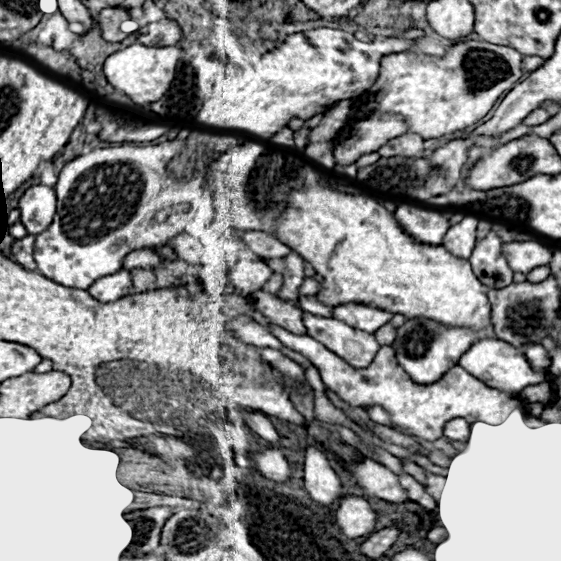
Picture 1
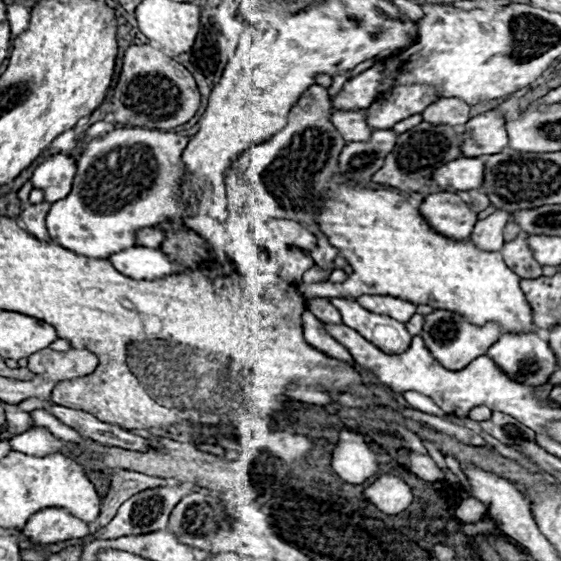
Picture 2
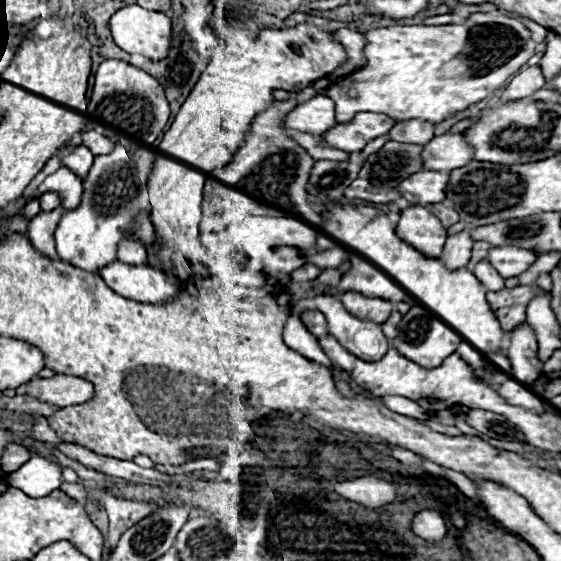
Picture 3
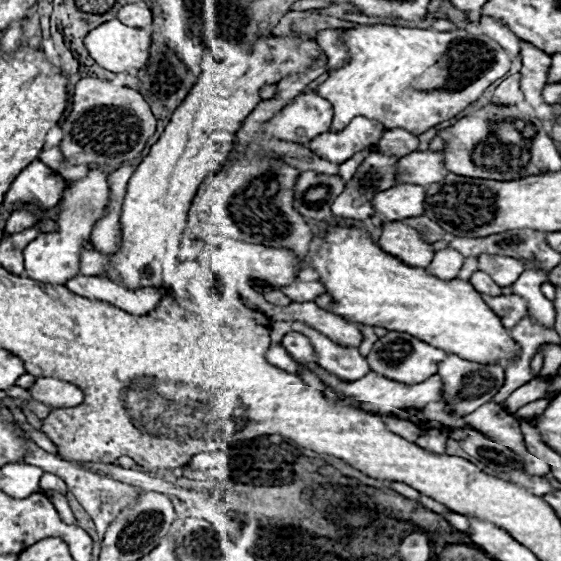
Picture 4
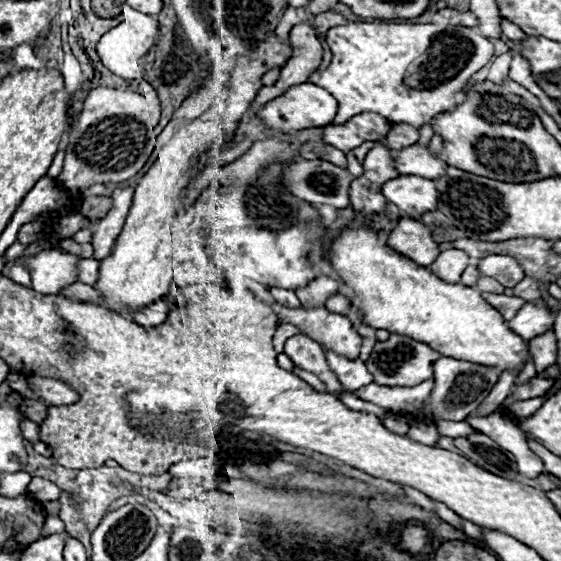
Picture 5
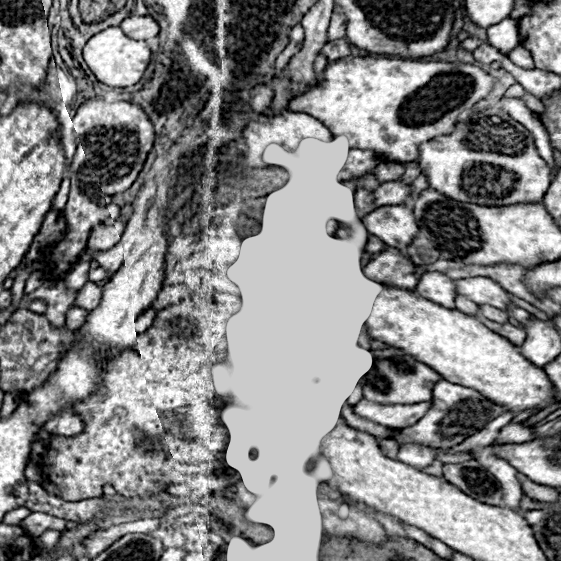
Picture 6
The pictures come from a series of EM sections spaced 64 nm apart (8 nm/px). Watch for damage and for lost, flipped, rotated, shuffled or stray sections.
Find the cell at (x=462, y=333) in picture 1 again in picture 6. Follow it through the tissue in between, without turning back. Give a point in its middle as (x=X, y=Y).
(x=388, y=377)

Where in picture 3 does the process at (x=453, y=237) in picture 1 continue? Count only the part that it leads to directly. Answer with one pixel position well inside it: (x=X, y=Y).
(x=458, y=251)

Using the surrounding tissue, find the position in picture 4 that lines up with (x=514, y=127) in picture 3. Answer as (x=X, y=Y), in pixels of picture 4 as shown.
(x=498, y=141)

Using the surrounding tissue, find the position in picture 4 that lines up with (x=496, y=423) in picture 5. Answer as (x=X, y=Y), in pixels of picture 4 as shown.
(x=493, y=424)

